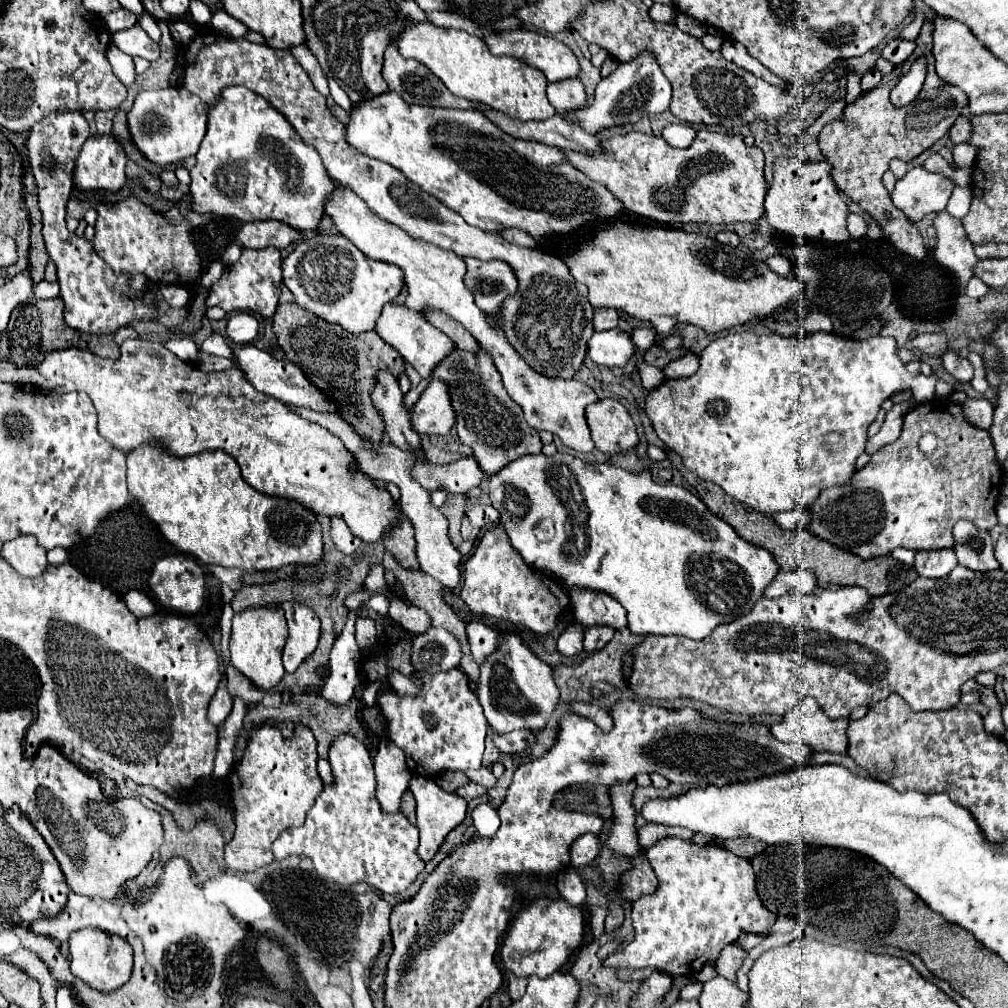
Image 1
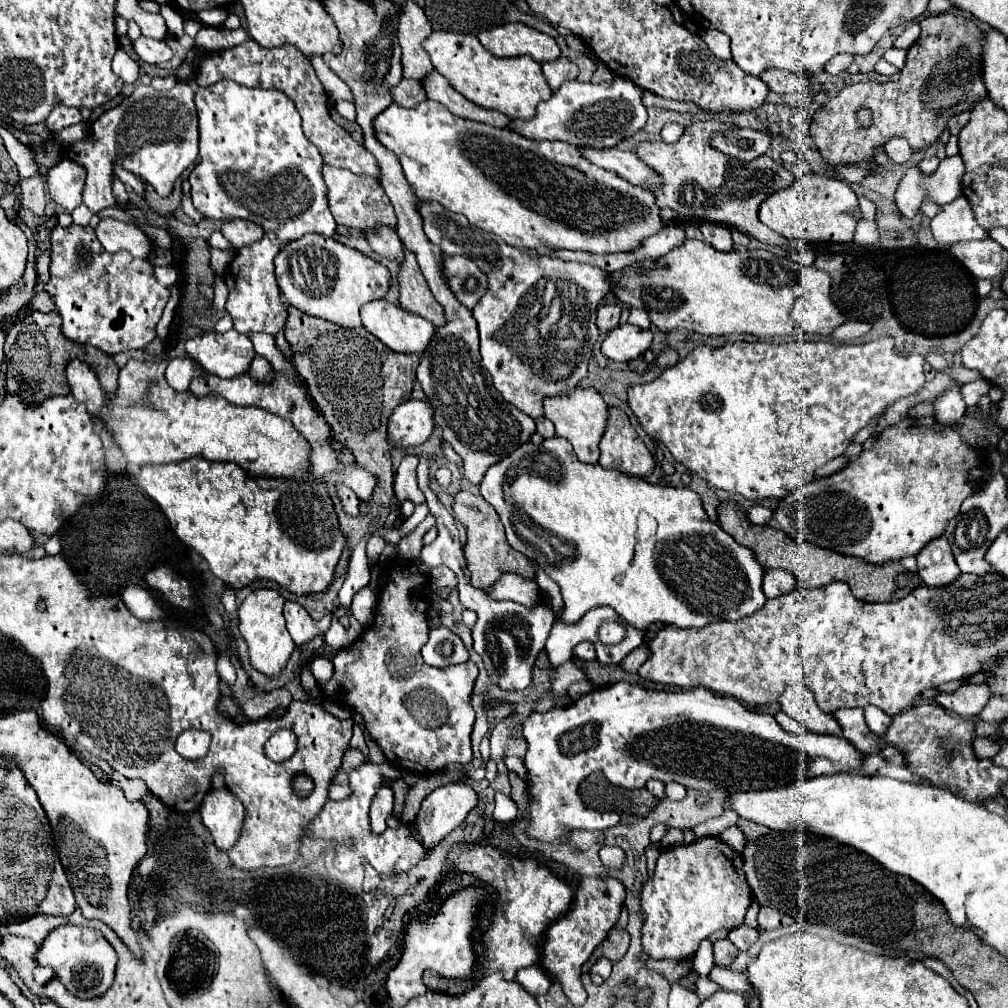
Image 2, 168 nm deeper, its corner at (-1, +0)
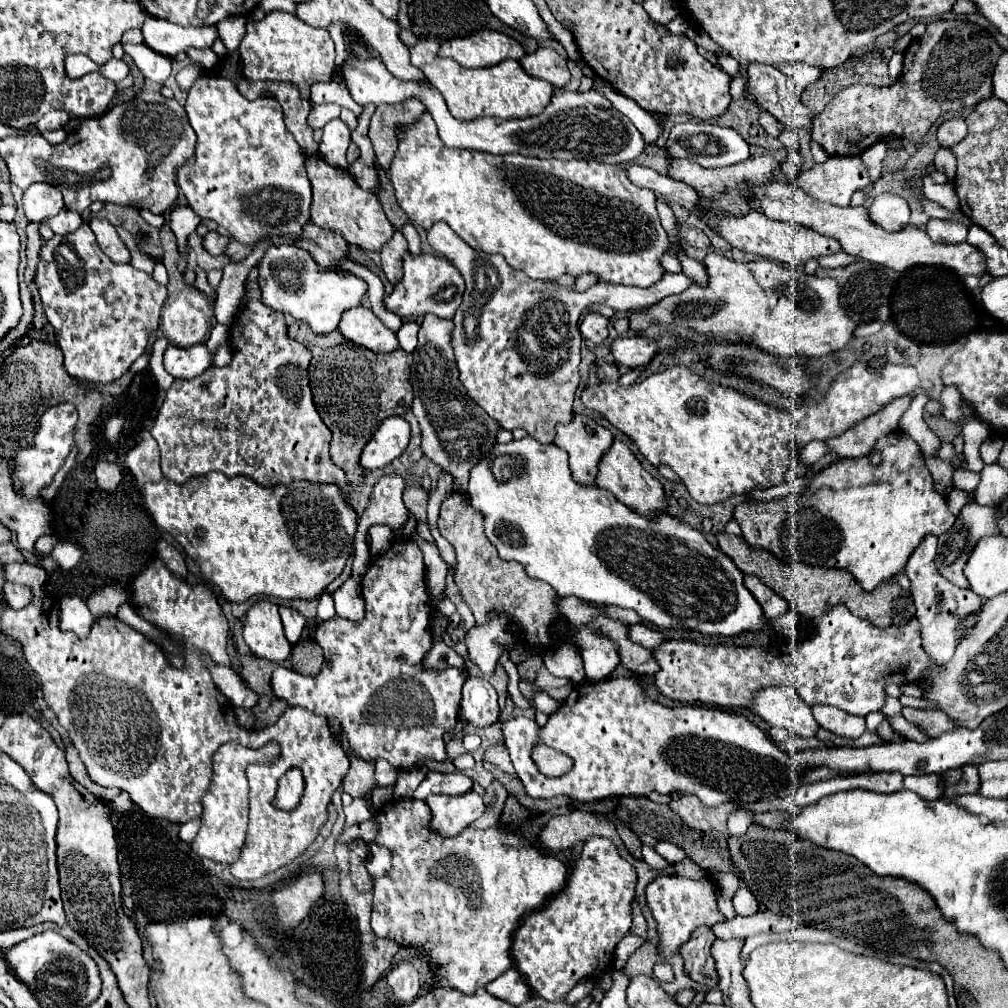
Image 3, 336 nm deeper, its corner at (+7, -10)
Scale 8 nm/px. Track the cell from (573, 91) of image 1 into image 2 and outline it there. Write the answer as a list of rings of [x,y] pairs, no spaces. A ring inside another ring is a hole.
[[[561,54],[561,58],[553,60],[553,62],[543,62],[543,74],[551,86],[551,90],[555,92],[565,80],[575,80],[577,74],[579,74],[579,68],[567,58]]]

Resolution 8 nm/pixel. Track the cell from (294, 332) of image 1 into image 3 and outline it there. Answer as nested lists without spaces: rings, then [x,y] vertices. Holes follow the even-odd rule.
[[[293,322],[287,330],[287,336],[313,354],[309,364],[309,382],[313,392],[313,404],[333,432],[331,440],[331,458],[345,470],[351,484],[363,484],[365,470],[361,466],[361,452],[377,432],[379,424],[389,416],[403,416],[413,402],[413,388],[409,382],[411,354],[397,350],[389,356],[377,356],[369,348],[357,346],[341,332],[315,334],[307,324]]]

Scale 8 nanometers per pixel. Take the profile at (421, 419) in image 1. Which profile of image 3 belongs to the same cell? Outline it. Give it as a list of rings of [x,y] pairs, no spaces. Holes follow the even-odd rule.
[[[389,416],[383,420],[381,428],[373,434],[373,440],[365,446],[361,454],[361,464],[365,470],[377,470],[399,458],[411,440],[411,426],[403,416]]]

